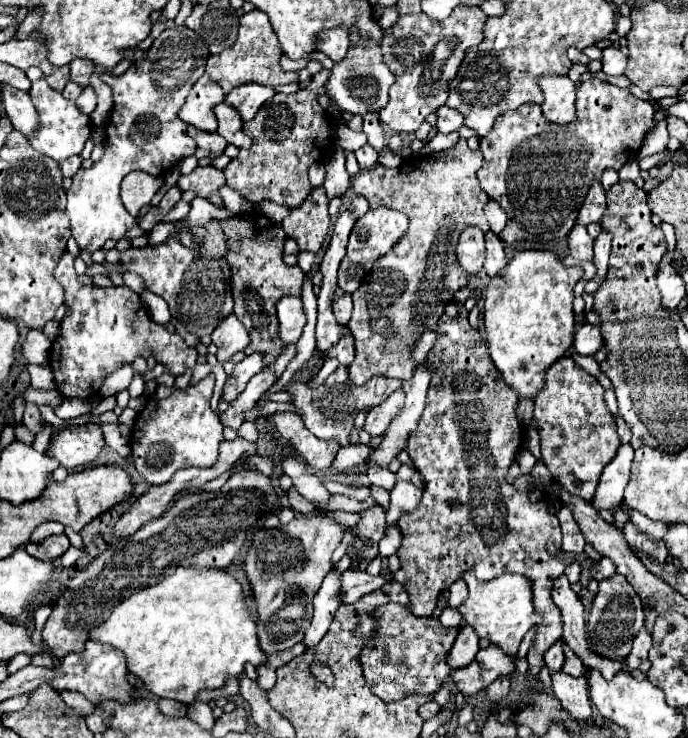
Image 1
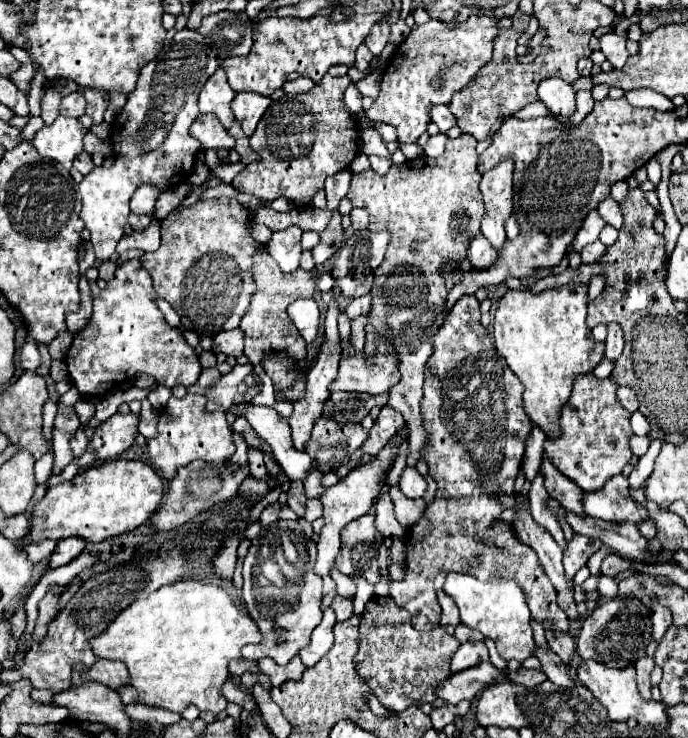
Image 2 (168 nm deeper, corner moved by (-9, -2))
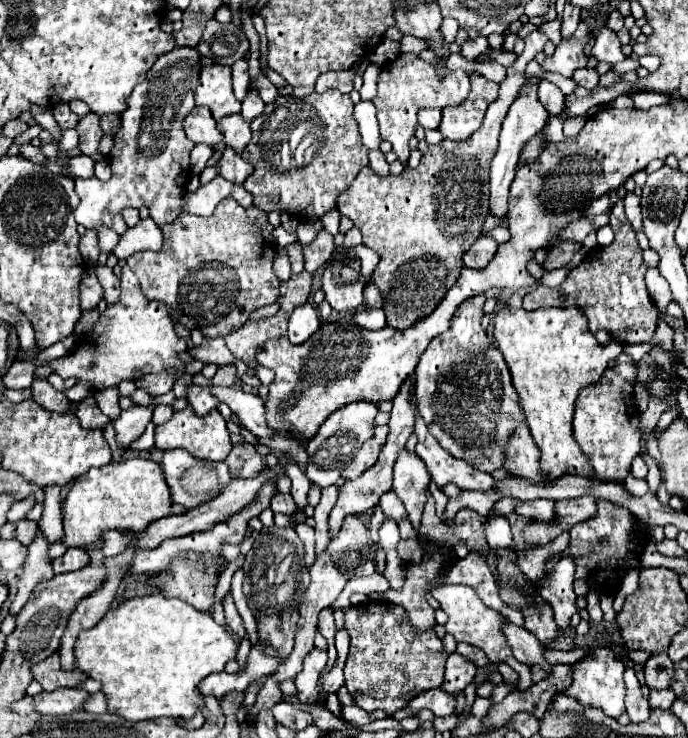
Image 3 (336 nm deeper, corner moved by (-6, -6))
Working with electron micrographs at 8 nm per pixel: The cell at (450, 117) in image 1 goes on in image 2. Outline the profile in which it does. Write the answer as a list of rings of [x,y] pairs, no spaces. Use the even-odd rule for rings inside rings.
[[[437,104],[429,110],[429,116],[431,116],[431,122],[435,122],[439,126],[441,132],[447,132],[451,126],[455,126],[455,118],[451,114],[451,110],[445,106],[445,104]]]

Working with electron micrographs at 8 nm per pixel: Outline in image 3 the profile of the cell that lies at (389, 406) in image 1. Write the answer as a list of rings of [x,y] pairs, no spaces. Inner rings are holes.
[[[376,426],[374,428],[374,436],[362,444],[362,448],[358,450],[356,458],[346,466],[346,470],[342,472],[342,476],[346,480],[354,480],[358,478],[364,470],[368,470],[370,466],[374,466],[374,462],[378,460],[378,452],[382,448],[382,444],[386,442],[386,436],[388,436],[388,426]]]

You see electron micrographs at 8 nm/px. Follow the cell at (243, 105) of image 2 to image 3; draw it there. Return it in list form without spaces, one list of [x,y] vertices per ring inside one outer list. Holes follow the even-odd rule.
[[[240,114],[226,116],[218,122],[218,130],[224,134],[224,142],[232,146],[236,152],[242,152],[250,142],[250,122],[244,120]]]

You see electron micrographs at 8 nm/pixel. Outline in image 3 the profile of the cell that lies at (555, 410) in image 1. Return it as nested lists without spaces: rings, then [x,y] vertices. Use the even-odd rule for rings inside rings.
[[[622,352],[616,358],[614,368],[608,368],[596,384],[582,388],[578,394],[574,412],[574,438],[594,468],[590,480],[624,480],[630,474],[630,462],[634,460],[634,456],[640,454],[638,414],[628,404],[630,396],[634,394],[636,372],[638,370],[634,360]]]

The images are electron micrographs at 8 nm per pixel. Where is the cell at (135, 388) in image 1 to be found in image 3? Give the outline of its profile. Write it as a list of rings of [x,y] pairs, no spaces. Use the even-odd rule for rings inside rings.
[[[152,422],[148,424],[146,432],[130,448],[132,450],[150,450],[150,448],[154,448],[154,424]]]

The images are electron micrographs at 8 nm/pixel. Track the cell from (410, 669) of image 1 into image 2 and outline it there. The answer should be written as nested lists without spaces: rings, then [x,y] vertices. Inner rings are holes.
[[[373,596],[359,624],[359,652],[355,654],[355,670],[379,698],[379,702],[395,712],[403,712],[409,706],[423,706],[437,700],[435,688],[449,678],[449,662],[459,642],[443,628],[433,632],[417,632],[409,624],[409,614],[395,606],[387,598]]]

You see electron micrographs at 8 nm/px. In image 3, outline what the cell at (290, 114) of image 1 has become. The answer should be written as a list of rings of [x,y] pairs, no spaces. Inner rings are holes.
[[[326,90],[322,94],[312,92],[306,98],[282,96],[282,98],[276,98],[276,102],[272,102],[272,104],[274,106],[290,106],[290,108],[284,108],[284,114],[280,112],[276,116],[270,112],[264,112],[252,120],[252,124],[250,124],[252,140],[246,146],[246,150],[242,152],[242,158],[254,166],[254,172],[246,178],[244,188],[254,196],[254,206],[264,212],[286,210],[292,216],[320,218],[322,214],[326,214],[328,210],[332,210],[336,206],[336,198],[350,186],[350,182],[356,178],[360,168],[368,166],[368,148],[362,144],[358,124],[352,116],[354,104],[352,104],[350,96],[342,94],[340,90]],[[292,106],[314,106],[310,110],[316,112],[316,118],[310,118],[308,112],[294,114]]]

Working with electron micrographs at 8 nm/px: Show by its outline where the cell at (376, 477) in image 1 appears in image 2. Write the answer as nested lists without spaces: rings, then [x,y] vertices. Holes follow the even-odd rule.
[[[391,486],[389,494],[393,498],[395,504],[395,518],[399,520],[401,526],[413,526],[415,522],[419,522],[421,512],[425,512],[425,502],[417,504],[415,500],[409,500],[407,496],[403,496],[403,492],[399,490],[399,486]]]

